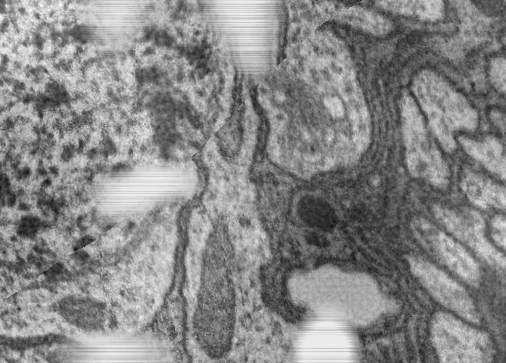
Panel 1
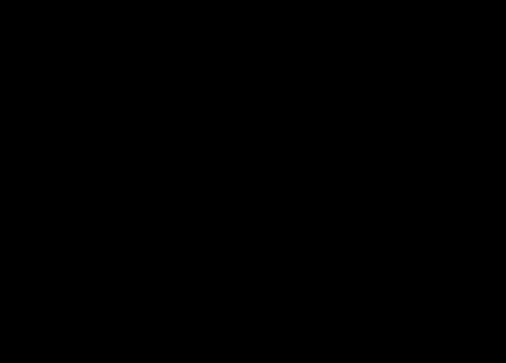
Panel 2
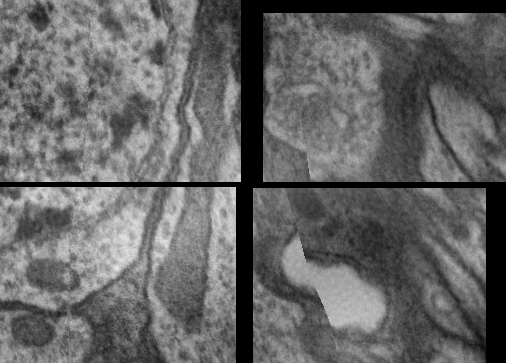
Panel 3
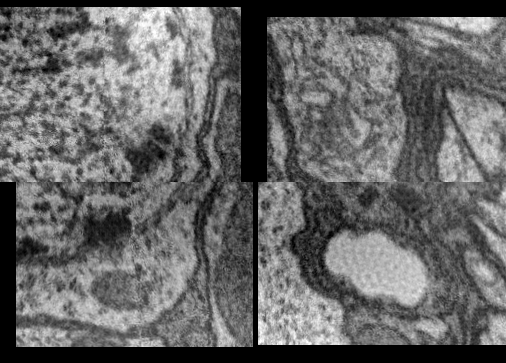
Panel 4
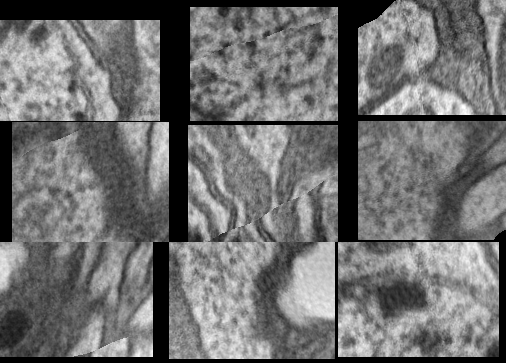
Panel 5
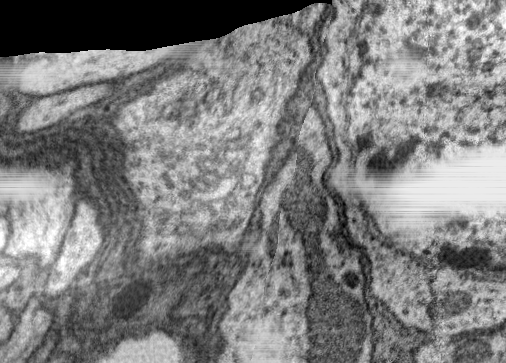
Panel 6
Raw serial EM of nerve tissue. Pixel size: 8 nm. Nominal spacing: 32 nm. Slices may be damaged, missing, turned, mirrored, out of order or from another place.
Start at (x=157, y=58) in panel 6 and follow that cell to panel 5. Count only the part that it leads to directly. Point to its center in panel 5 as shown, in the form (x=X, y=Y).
(x=496, y=192)

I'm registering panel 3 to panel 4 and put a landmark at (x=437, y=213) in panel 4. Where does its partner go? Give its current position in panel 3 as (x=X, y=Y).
(x=406, y=249)

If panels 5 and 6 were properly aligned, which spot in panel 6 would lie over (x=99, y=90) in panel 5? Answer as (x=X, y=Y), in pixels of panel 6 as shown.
(x=334, y=59)

